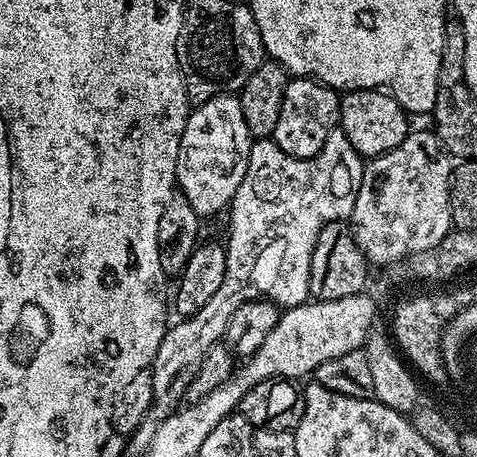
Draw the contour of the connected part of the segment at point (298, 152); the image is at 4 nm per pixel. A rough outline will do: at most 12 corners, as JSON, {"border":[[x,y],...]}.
{"border":[[318,80],[283,90],[271,138],[288,156],[323,150],[341,96]]}

